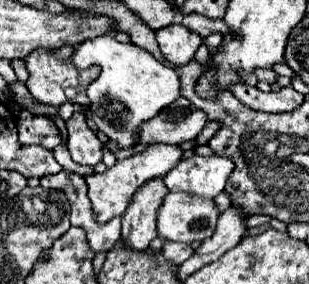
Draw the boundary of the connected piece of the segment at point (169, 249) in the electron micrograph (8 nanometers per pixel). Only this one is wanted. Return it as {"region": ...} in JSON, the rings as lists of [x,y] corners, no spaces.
{"region":[[[165,242],[161,254],[165,256],[165,260],[173,262],[173,264],[181,264],[183,260],[187,260],[193,254],[193,248],[189,244],[179,244],[179,242]]]}

